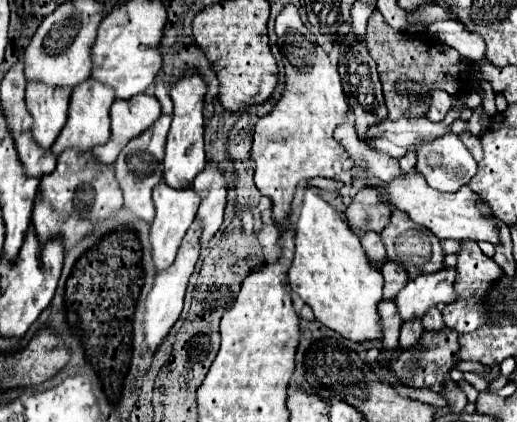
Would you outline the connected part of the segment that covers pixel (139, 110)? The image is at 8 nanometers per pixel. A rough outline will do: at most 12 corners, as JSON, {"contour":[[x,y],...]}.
{"contour":[[148,93],[114,101],[110,141],[92,149],[104,167],[114,165],[126,143],[160,119]]}

